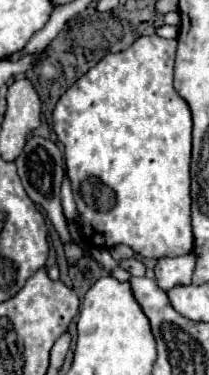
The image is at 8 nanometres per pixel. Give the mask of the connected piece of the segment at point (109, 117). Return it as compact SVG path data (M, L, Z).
M139 37L129 49L121 53L105 55L93 69L89 69L79 81L75 81L65 95L59 99L55 111L53 111L53 129L59 137L59 141L65 147L65 165L69 179L73 183L73 197L77 203L81 229L83 229L83 241L87 247L93 249L111 249L113 245L129 245L137 255L145 259L163 259L163 257L179 257L193 249L193 233L191 233L191 195L189 195L189 163L191 163L191 111L187 103L175 93L173 89L173 61L175 61L175 39L163 39L163 37Z

